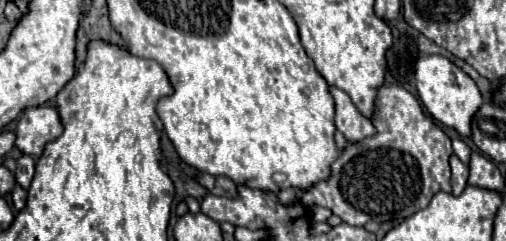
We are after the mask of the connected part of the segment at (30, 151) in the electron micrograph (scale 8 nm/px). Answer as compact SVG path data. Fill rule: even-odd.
M50 106L28 108L18 118L16 128L16 148L32 158L44 152L44 146L56 140L62 132L58 112Z

